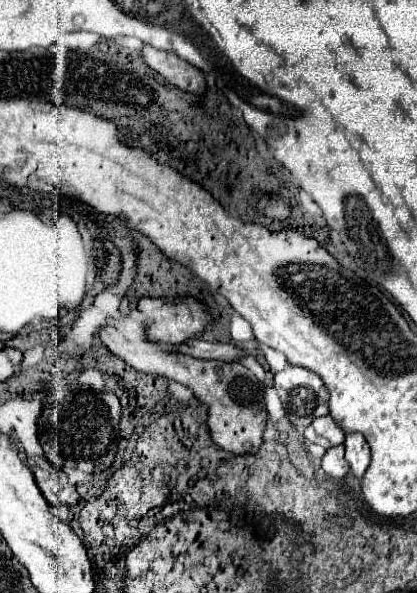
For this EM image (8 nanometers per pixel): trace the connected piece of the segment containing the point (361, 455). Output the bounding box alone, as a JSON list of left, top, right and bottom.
[345,433,369,479]

